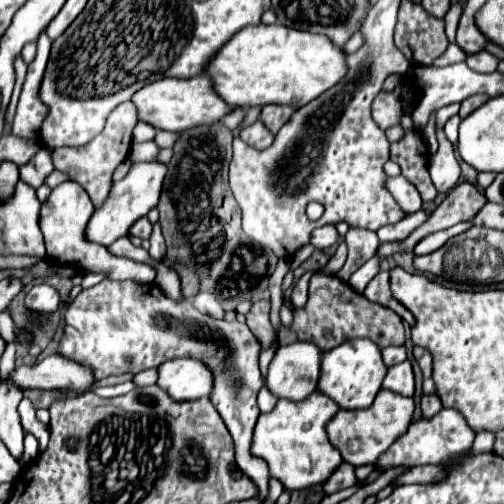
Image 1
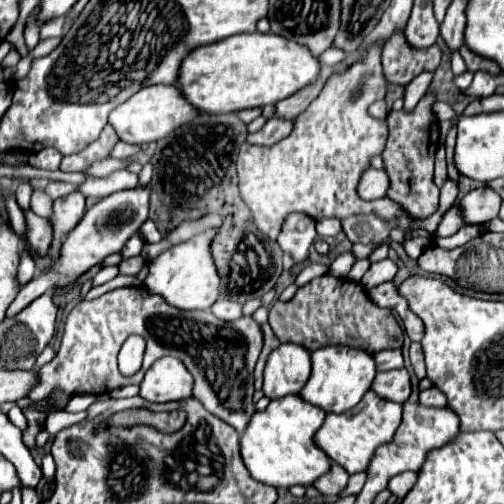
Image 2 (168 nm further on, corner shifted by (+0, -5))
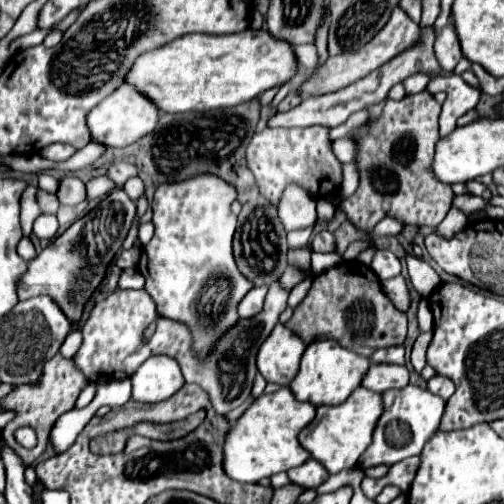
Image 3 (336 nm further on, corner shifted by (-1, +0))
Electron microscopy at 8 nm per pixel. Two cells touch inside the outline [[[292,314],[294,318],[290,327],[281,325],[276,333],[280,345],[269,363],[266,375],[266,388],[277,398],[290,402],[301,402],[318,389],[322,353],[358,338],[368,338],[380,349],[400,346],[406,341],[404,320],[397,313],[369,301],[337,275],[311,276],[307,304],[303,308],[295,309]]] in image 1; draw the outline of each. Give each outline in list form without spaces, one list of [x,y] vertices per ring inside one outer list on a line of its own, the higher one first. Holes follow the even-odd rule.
[[[314,274],[311,276],[307,304],[303,308],[295,309],[292,314],[294,318],[290,327],[285,328],[281,325],[281,329],[276,333],[281,346],[293,344],[293,342],[311,342],[324,353],[344,342],[358,338],[368,338],[380,349],[400,346],[406,341],[404,320],[397,313],[386,306],[369,301],[337,275]]]
[[[293,342],[287,346],[279,345],[274,358],[269,363],[266,375],[266,388],[279,399],[301,402],[318,389],[321,374],[322,352],[311,342]]]

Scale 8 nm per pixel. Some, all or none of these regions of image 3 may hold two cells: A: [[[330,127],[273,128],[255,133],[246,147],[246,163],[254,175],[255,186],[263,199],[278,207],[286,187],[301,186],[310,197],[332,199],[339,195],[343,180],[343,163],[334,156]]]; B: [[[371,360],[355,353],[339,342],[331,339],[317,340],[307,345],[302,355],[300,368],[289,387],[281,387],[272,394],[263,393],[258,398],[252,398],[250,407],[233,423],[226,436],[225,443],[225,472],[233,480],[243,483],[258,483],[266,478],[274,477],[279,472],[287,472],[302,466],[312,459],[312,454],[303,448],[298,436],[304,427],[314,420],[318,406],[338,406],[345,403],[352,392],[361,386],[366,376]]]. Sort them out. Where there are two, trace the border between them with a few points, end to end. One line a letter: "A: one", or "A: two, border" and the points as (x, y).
A: one
B: two, border (289, 387), (296, 398), (310, 401), (316, 407)

